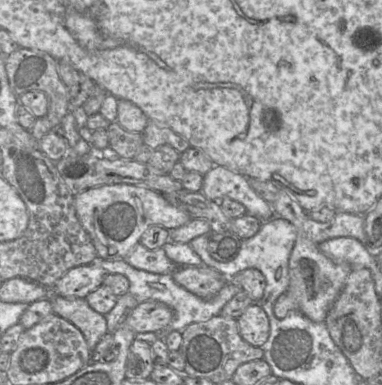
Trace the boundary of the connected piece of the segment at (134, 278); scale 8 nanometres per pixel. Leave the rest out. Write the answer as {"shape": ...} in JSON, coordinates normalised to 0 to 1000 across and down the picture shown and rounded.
{"shape":[[[254,670],[249,686],[267,694],[280,709],[309,709],[330,717],[340,732],[338,761],[361,787],[390,779],[419,782],[437,790],[453,805],[453,826],[440,847],[440,860],[463,857],[476,862],[492,844],[513,836],[539,836],[560,821],[576,816],[584,795],[631,751],[607,730],[586,738],[579,753],[550,779],[534,779],[495,758],[463,738],[450,712],[406,712],[351,696],[327,675],[275,675]]]}

